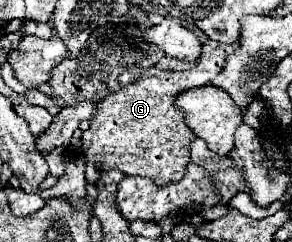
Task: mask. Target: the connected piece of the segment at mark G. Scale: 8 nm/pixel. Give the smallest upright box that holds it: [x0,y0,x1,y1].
[80,41,240,185]

